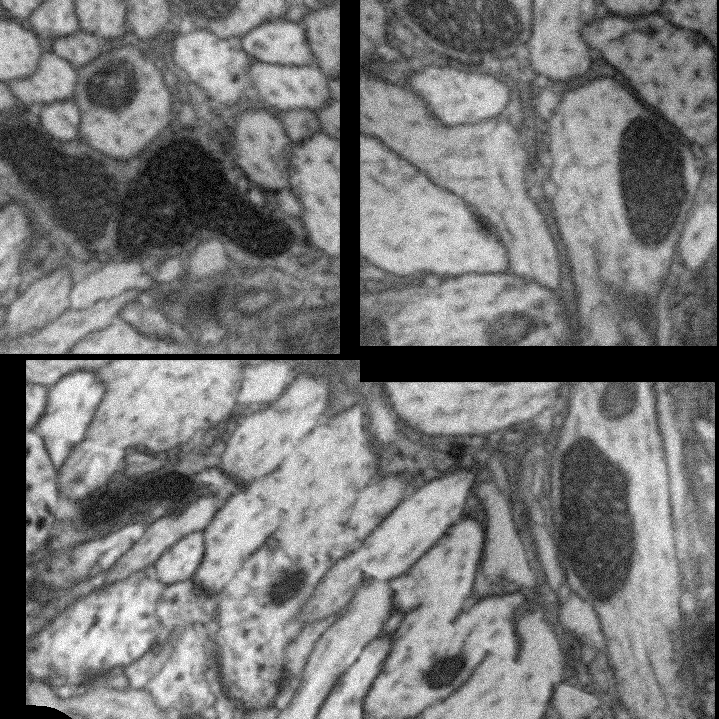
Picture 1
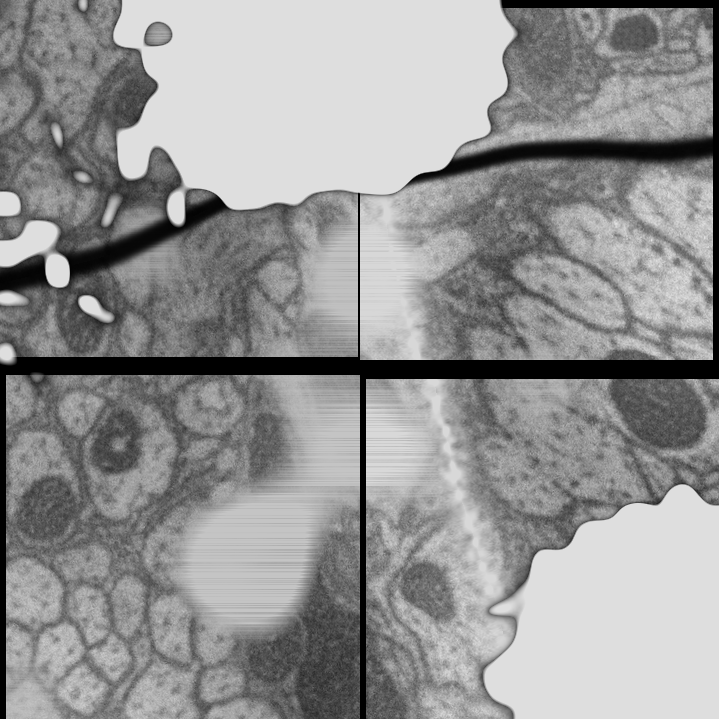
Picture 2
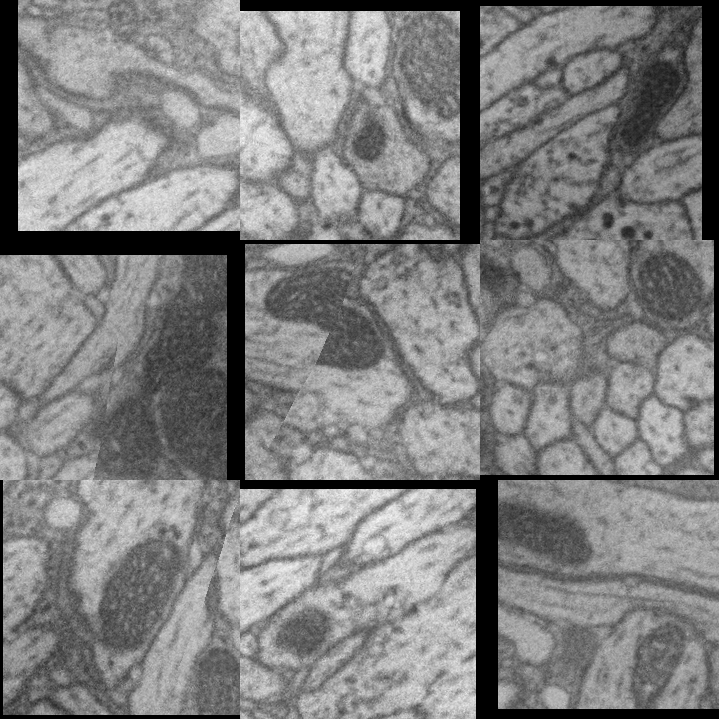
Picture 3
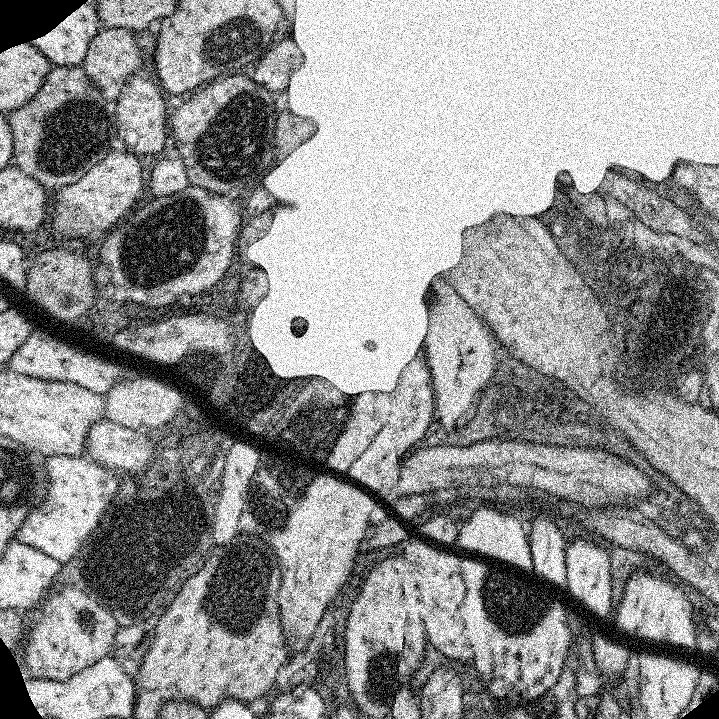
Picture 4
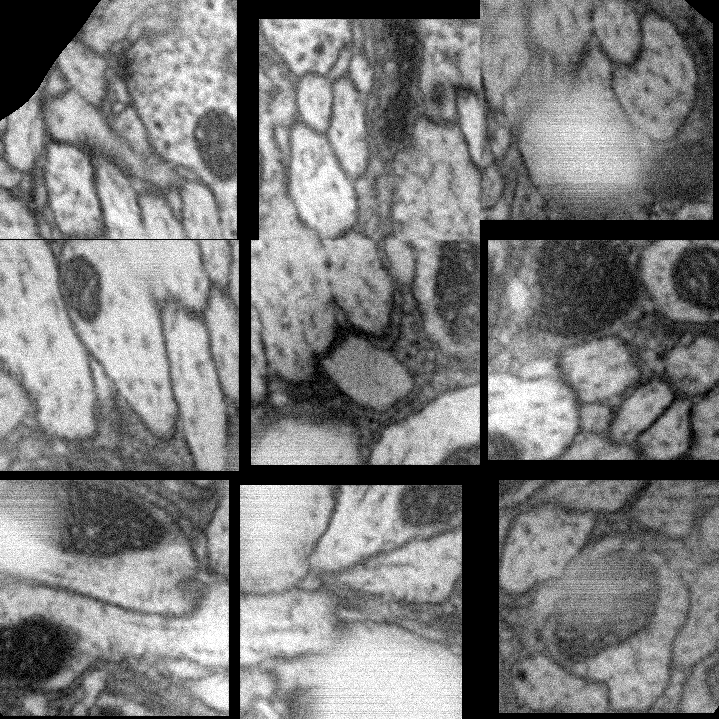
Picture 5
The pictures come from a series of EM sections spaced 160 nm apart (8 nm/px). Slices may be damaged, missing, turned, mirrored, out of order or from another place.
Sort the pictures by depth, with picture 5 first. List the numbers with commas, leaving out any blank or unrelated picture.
5, 1, 3, 2, 4

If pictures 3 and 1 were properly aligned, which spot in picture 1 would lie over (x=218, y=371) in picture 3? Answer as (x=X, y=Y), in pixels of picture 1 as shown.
(x=123, y=190)

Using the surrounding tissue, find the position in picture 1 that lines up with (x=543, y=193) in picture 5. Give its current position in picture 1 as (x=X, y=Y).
(x=101, y=247)

